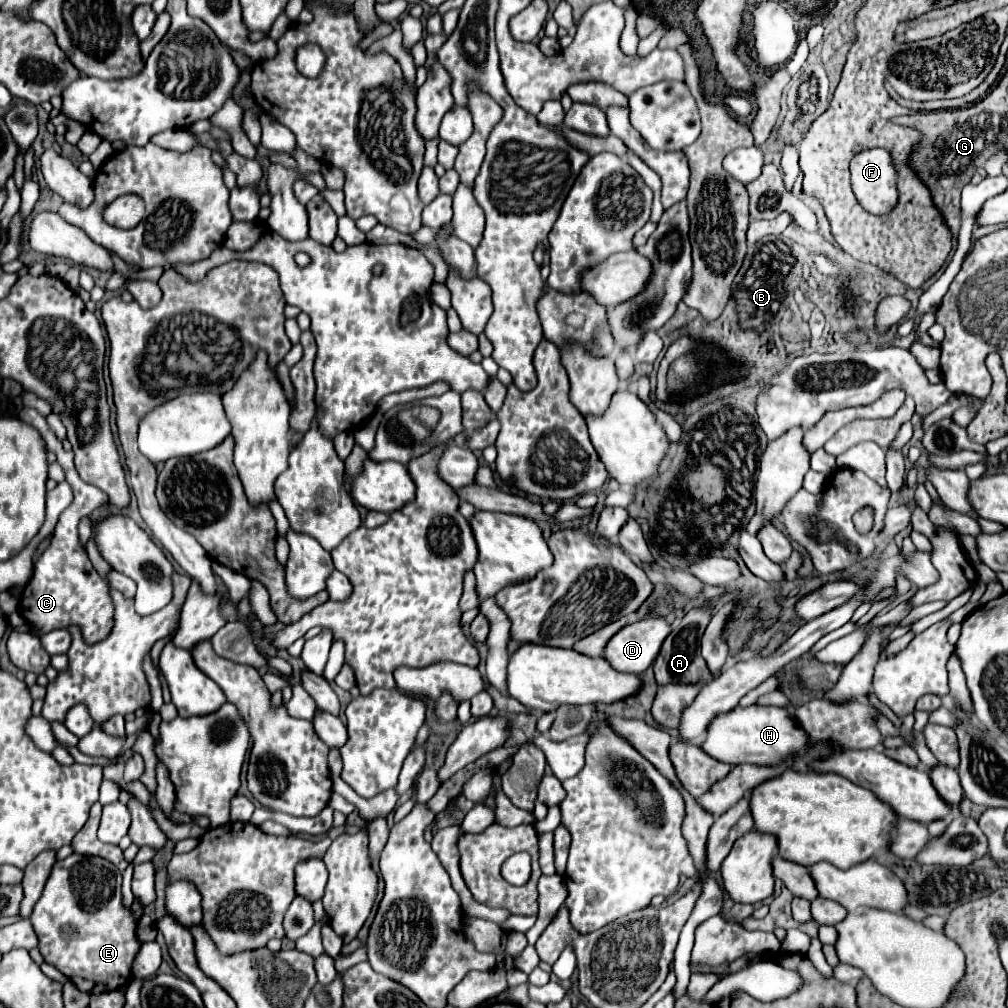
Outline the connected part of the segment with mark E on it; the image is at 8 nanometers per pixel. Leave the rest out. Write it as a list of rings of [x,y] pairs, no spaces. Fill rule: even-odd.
[[[71,854],[53,864],[45,890],[29,916],[45,962],[61,970],[87,994],[117,990],[133,978],[131,968],[141,950],[137,938],[139,918],[123,906],[121,876],[105,858]]]

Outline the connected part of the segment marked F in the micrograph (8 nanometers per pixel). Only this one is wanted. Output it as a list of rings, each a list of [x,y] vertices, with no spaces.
[[[883,148],[863,150],[863,152],[855,154],[855,158],[851,160],[851,188],[853,188],[859,204],[875,216],[887,216],[897,206],[897,202],[899,202],[897,176],[899,174],[897,174],[897,168],[895,168],[895,162],[893,162],[889,150],[883,150]]]

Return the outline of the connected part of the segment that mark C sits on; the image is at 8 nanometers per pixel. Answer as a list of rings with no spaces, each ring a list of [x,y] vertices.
[[[23,408],[19,418],[33,426],[35,430],[39,430],[43,434],[43,440],[47,442],[49,450],[53,450],[57,454],[57,462],[63,466],[65,470],[65,480],[71,484],[73,488],[73,502],[69,504],[69,508],[65,508],[59,516],[59,524],[55,528],[55,536],[51,540],[51,546],[41,554],[41,558],[35,562],[33,568],[33,576],[25,586],[25,592],[19,596],[19,614],[25,618],[25,622],[31,626],[31,634],[33,636],[43,636],[51,630],[57,628],[69,628],[69,626],[79,626],[83,632],[85,642],[99,642],[103,640],[109,632],[111,632],[111,614],[113,614],[113,606],[111,606],[111,598],[109,598],[109,590],[103,578],[99,578],[99,574],[95,572],[93,564],[87,558],[85,548],[79,542],[79,532],[77,532],[77,524],[79,518],[93,514],[101,502],[107,500],[107,496],[83,482],[73,466],[73,454],[65,452],[61,442],[51,434],[45,418],[33,410],[33,408]]]

